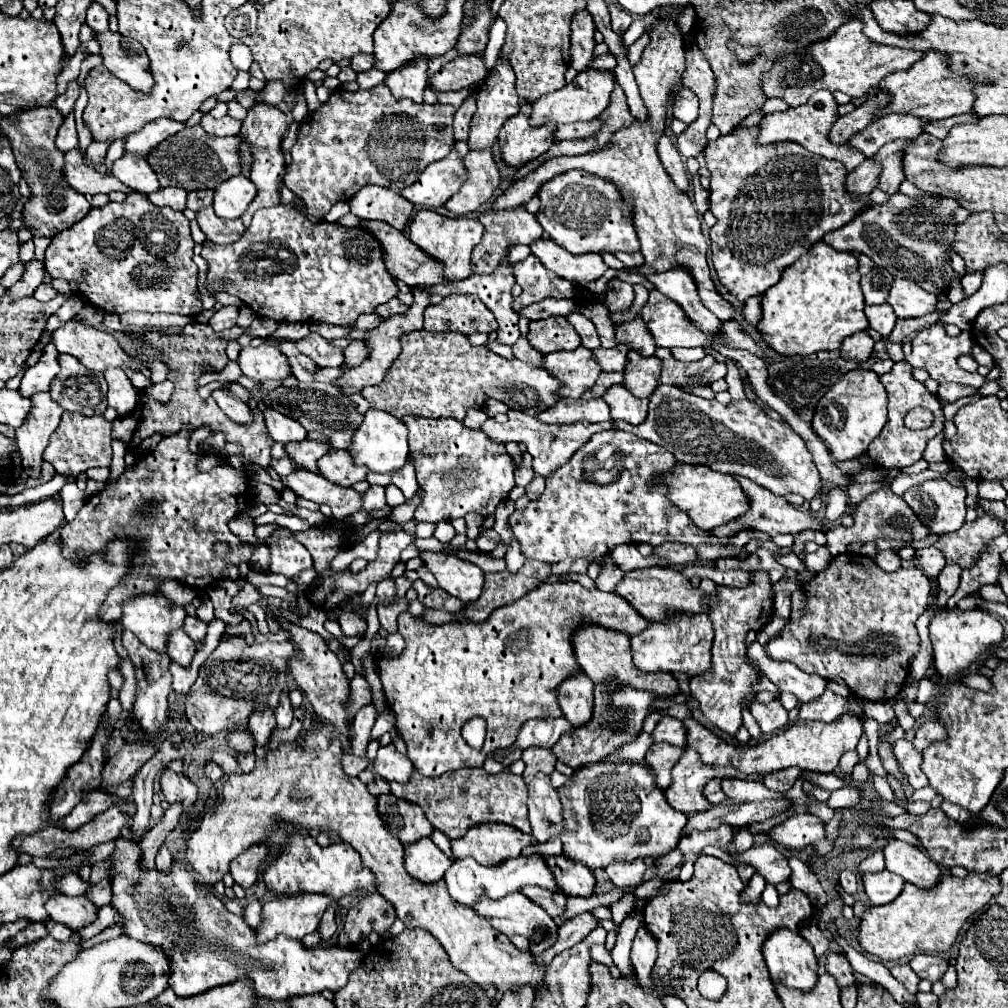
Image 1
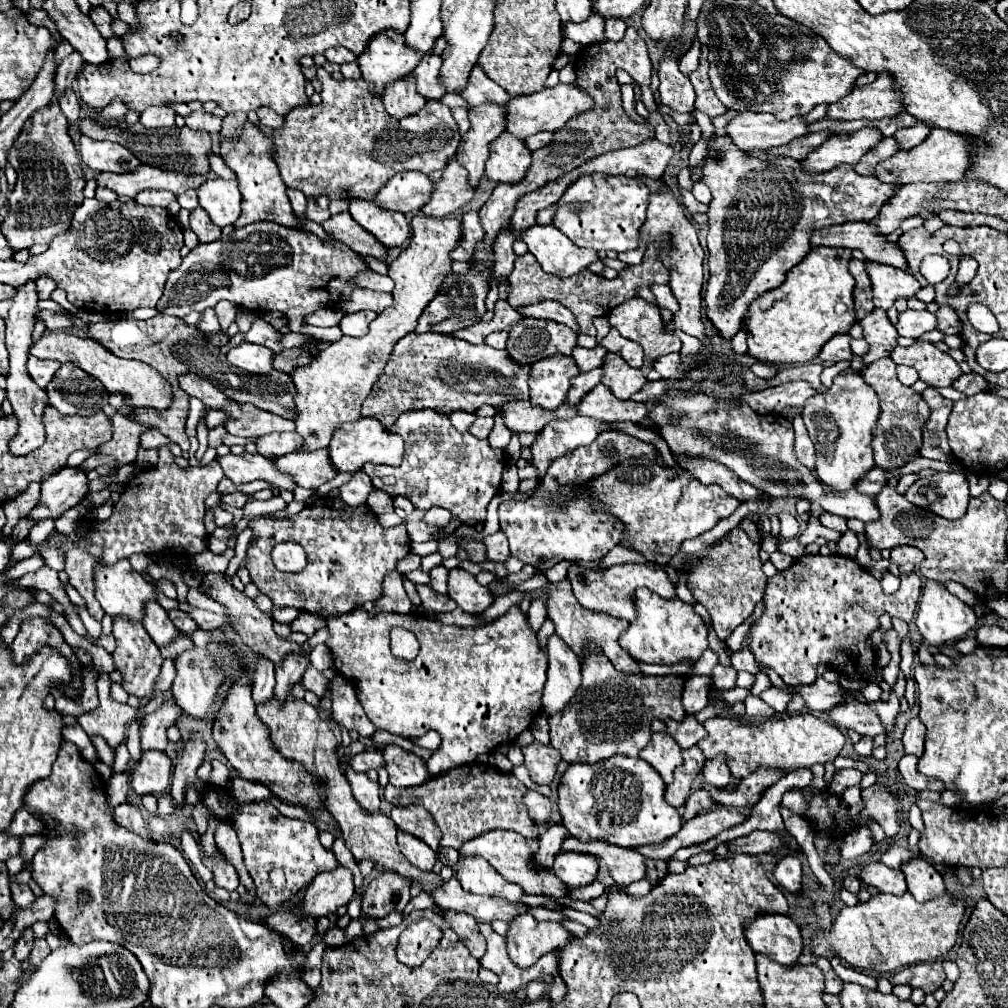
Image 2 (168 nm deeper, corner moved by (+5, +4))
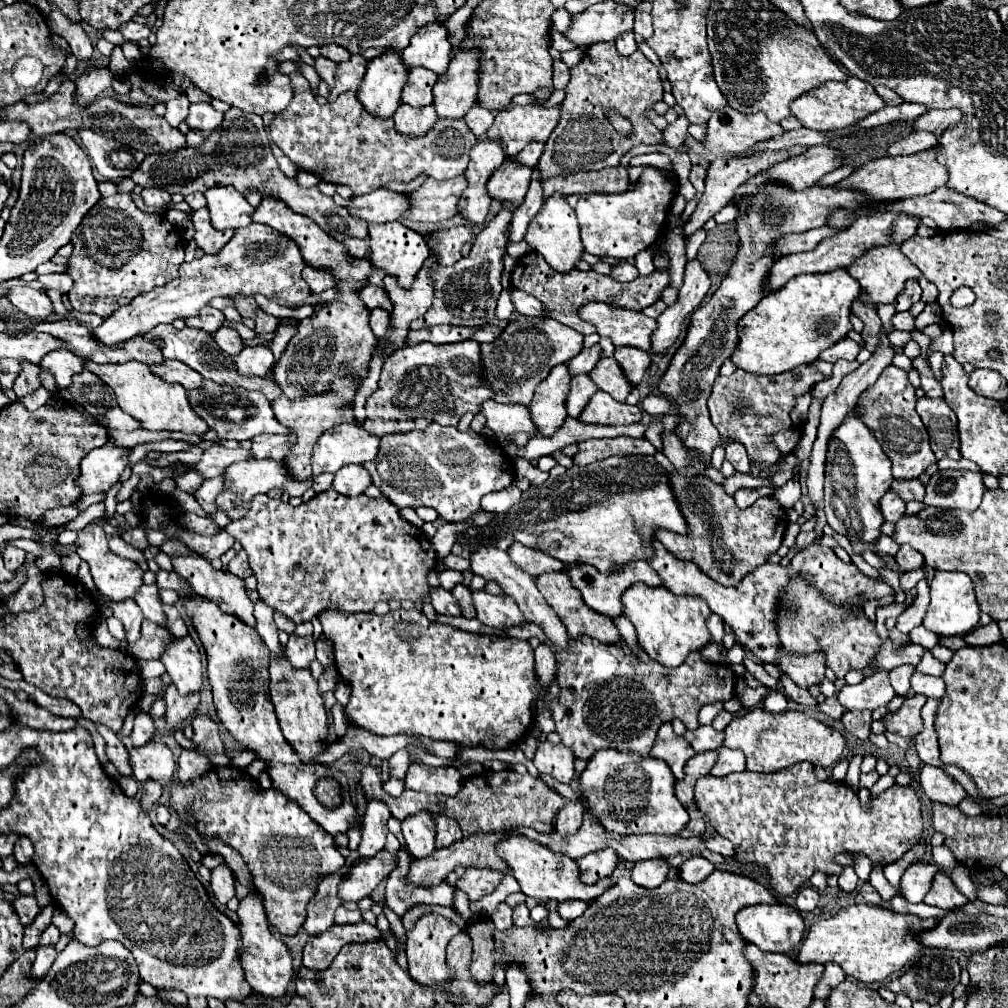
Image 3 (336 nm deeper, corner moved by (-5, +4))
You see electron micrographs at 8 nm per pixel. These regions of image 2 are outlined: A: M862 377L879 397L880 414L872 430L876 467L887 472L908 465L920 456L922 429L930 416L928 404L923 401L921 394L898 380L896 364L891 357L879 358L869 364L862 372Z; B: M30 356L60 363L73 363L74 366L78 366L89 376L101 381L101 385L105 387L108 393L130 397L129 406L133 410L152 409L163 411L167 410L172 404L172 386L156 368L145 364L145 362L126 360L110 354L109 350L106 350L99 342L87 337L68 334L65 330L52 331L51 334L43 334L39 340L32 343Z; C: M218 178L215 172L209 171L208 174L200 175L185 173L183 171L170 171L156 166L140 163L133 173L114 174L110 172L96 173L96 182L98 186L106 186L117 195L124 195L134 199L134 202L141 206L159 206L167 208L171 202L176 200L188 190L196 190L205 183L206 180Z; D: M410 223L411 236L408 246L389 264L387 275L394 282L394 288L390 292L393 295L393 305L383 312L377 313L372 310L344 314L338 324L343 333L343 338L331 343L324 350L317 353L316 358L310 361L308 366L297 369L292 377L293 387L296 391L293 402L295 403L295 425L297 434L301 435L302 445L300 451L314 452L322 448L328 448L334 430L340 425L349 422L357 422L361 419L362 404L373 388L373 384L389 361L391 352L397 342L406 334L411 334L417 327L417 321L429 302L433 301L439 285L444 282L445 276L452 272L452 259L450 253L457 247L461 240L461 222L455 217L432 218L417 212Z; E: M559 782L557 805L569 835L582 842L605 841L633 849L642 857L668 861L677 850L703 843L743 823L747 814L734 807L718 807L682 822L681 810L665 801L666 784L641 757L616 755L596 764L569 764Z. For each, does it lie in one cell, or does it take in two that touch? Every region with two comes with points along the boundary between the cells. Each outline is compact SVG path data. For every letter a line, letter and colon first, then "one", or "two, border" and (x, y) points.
A: one
B: one
C: two, border (175, 196), (168, 190), (154, 190), (150, 188), (143, 189), (134, 199)
D: two, border (377, 315), (370, 322), (368, 329), (363, 335), (344, 335)
E: two, border (684, 822), (675, 833), (662, 841), (631, 848)

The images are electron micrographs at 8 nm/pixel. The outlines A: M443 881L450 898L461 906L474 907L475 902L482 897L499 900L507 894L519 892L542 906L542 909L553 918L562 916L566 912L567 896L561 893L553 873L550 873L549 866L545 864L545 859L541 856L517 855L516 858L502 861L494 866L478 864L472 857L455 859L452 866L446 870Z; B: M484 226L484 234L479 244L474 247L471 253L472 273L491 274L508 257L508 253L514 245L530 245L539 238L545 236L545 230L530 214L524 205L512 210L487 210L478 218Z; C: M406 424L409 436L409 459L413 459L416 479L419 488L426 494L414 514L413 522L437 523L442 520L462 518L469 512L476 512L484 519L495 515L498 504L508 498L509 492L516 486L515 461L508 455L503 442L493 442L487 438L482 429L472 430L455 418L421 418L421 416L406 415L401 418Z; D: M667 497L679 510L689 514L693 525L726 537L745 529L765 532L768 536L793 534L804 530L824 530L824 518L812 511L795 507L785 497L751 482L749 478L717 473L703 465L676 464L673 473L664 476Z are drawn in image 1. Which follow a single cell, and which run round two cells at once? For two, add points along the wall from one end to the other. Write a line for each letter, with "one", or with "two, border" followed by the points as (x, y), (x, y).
A: two, border (519, 891), (524, 885), (532, 884), (548, 889), (551, 892), (560, 893)
B: one
C: one
D: two, border (737, 477), (737, 482), (749, 500), (748, 508), (740, 516), (718, 525), (712, 531)

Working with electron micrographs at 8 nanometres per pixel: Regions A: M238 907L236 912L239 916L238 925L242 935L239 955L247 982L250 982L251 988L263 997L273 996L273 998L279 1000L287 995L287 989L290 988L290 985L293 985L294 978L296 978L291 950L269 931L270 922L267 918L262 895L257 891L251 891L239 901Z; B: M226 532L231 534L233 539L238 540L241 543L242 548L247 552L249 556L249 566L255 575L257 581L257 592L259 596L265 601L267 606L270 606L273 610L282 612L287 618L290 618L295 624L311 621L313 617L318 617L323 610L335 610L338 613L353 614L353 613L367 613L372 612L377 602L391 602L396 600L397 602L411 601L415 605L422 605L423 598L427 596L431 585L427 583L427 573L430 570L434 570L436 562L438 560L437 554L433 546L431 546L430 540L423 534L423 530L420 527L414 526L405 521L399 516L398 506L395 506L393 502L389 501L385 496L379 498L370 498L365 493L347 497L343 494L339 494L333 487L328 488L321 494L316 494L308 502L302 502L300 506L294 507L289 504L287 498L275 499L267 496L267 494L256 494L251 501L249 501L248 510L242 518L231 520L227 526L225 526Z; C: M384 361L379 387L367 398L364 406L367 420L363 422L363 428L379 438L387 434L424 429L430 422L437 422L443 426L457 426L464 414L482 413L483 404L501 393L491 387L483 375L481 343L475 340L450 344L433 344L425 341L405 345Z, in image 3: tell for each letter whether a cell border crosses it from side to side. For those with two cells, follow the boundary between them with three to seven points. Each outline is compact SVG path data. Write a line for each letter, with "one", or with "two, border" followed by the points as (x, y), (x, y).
A: one
B: one
C: one

